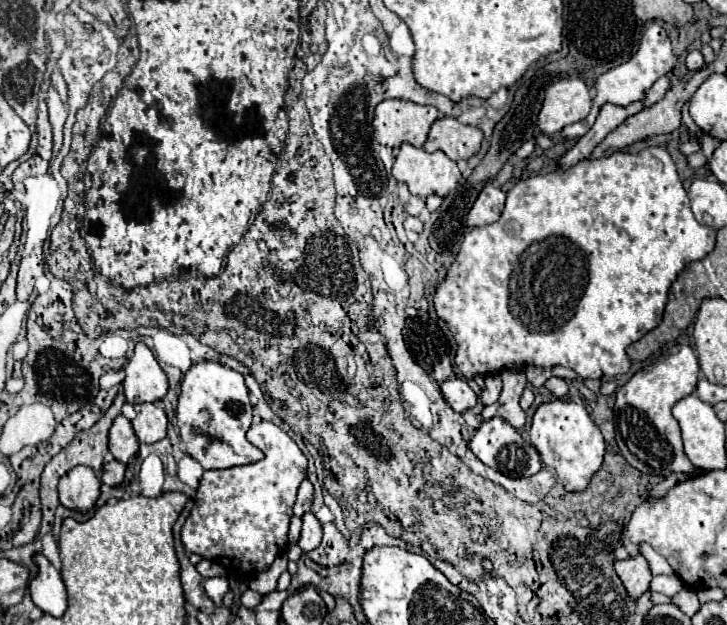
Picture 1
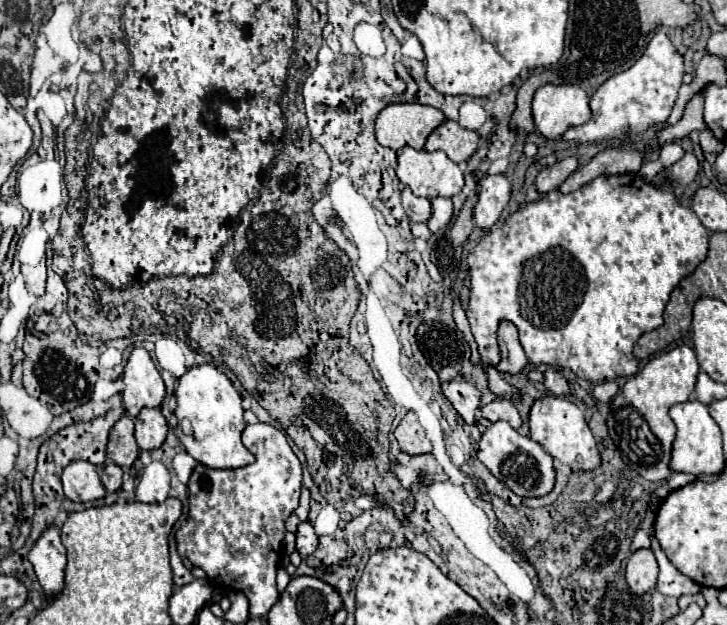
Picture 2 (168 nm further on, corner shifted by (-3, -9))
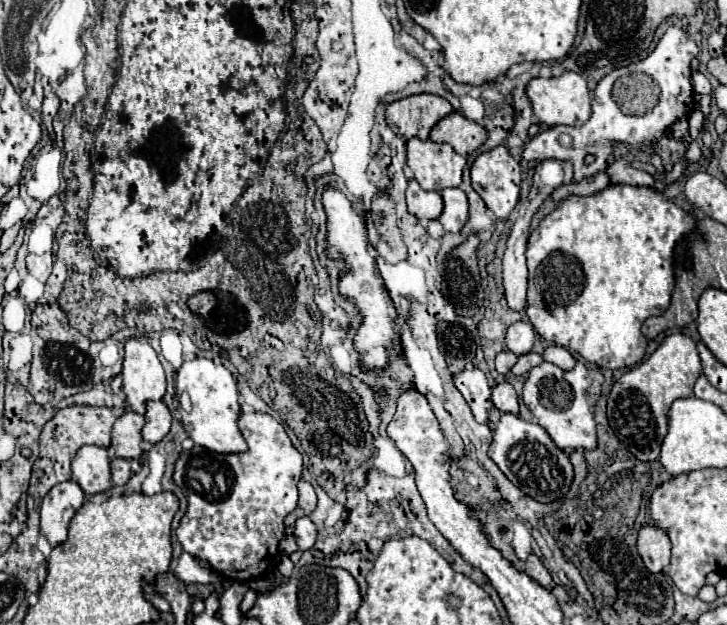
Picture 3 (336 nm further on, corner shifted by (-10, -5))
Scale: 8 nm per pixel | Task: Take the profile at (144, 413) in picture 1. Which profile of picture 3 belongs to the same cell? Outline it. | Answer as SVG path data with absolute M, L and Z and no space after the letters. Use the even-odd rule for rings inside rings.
M150 402L144 416L146 424L142 428L142 436L148 444L158 444L170 432L170 410L164 402Z

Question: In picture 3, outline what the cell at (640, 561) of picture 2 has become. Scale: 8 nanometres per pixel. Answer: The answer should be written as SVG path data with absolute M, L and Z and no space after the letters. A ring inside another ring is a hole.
M648 524L638 534L638 554L648 572L662 572L670 564L670 540L664 530Z

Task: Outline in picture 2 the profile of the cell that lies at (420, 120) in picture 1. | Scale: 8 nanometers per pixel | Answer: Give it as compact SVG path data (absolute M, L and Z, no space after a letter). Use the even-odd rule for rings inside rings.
M403 102L403 104L389 104L385 106L379 116L377 116L377 122L375 122L375 136L377 136L377 142L381 146L387 146L391 150L401 150L403 146L413 146L415 150L421 150L427 136L445 120L443 112L433 108L433 106L425 106L425 104L409 104L409 102Z

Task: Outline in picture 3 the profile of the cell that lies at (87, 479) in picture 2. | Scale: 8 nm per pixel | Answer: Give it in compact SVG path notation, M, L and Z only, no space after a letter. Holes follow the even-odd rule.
M82 446L72 460L72 480L84 494L98 494L112 488L110 458L100 446Z

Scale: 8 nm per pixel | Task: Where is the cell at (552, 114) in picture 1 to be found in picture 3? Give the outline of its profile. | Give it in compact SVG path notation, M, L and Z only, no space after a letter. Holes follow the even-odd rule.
M564 72L558 78L534 78L526 86L526 94L532 102L534 114L546 126L582 126L590 118L590 90L586 80L576 72Z

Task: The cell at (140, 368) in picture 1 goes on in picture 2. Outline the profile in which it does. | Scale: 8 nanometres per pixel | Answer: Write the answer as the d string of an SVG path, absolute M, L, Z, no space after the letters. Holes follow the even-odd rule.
M145 348L131 350L123 370L123 384L125 390L121 392L121 398L127 414L137 416L141 408L161 406L165 384Z

